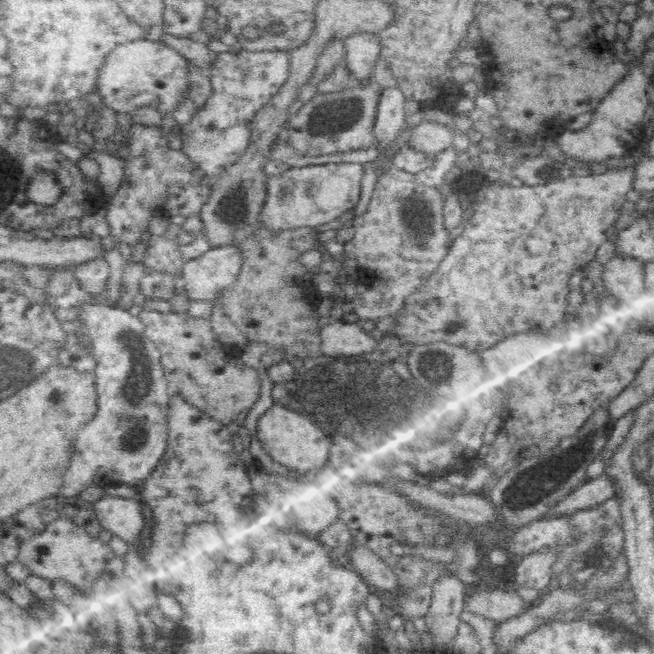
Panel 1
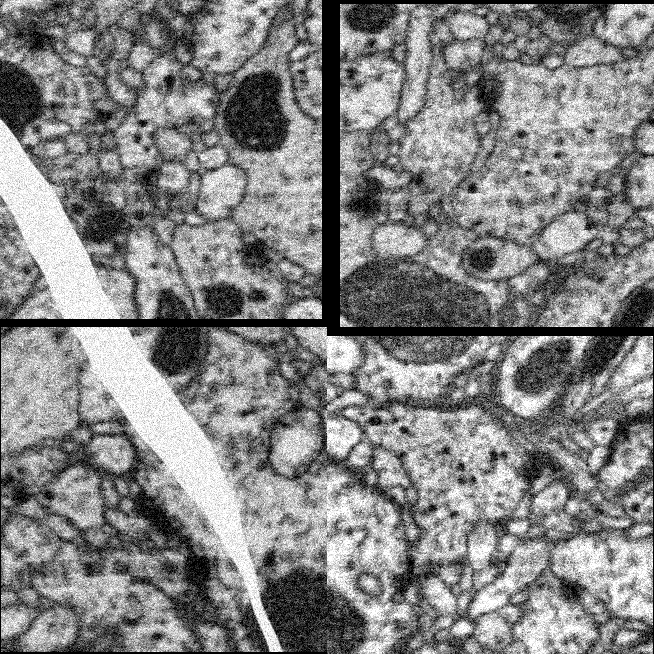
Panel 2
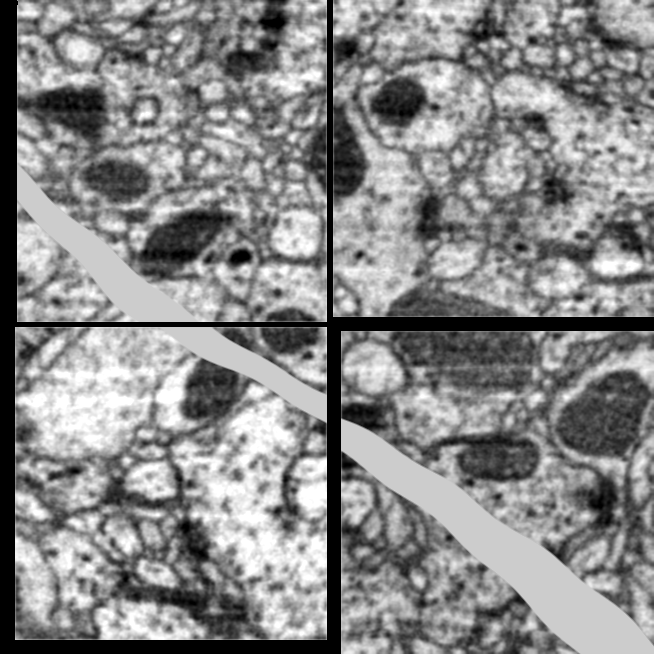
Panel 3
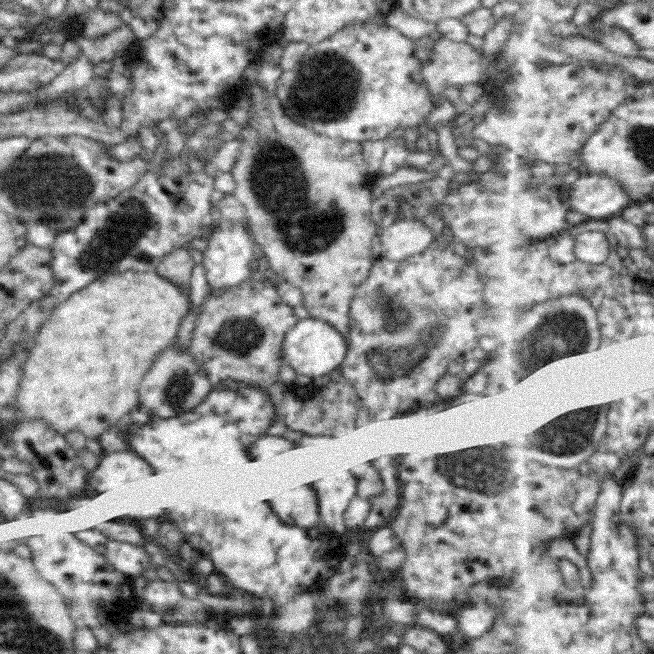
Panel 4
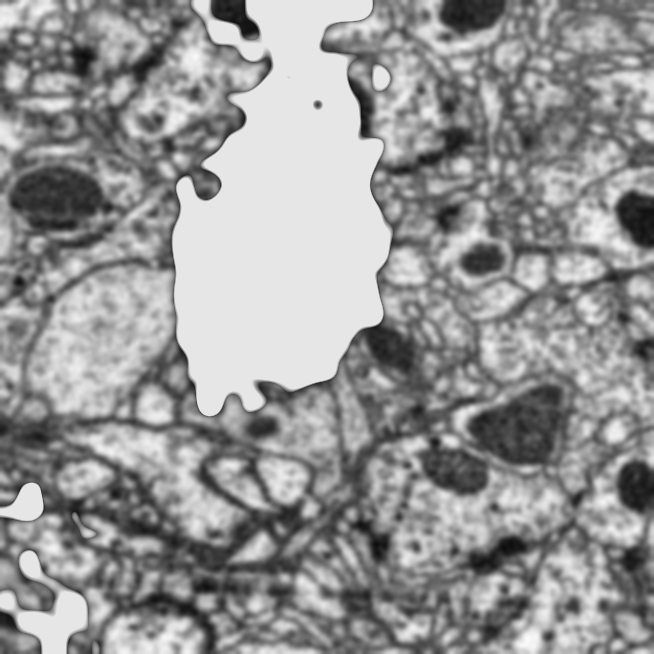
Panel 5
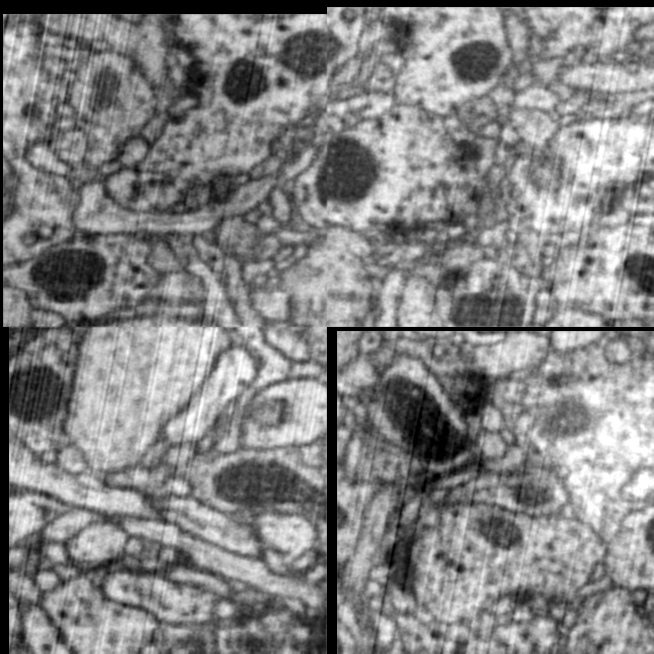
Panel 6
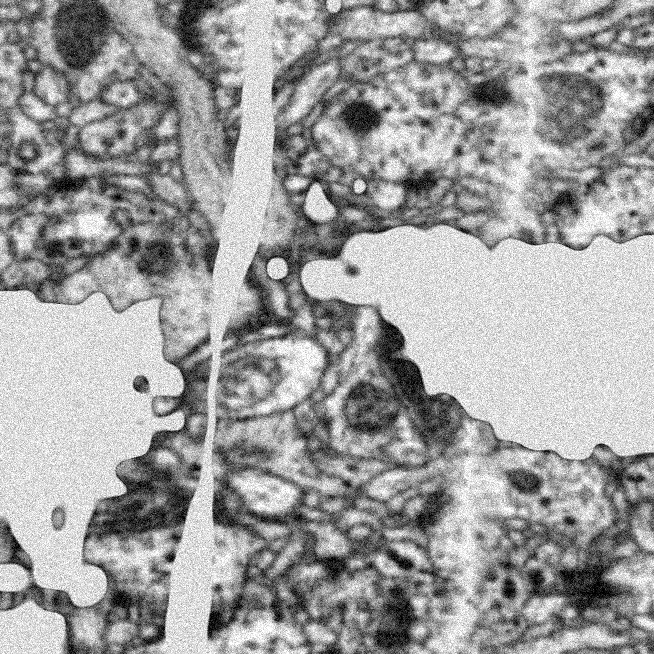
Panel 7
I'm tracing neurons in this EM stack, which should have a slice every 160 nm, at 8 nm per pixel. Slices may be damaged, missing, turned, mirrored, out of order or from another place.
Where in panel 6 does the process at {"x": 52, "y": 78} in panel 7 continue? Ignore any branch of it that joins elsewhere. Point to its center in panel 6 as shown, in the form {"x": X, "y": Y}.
{"x": 71, "y": 148}

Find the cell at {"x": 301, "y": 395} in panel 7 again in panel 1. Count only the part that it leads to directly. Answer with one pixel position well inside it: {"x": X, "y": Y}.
{"x": 292, "y": 440}

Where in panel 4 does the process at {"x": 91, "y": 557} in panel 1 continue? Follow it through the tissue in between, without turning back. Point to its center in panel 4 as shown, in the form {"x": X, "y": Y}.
{"x": 124, "y": 558}

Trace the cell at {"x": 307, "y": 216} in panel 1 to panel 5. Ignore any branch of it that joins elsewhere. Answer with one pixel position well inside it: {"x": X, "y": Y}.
{"x": 382, "y": 111}

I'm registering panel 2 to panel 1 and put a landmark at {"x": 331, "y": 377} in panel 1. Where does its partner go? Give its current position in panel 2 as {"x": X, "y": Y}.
{"x": 378, "y": 287}

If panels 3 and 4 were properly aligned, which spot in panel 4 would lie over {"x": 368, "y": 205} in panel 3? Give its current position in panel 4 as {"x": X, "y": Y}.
{"x": 312, "y": 204}

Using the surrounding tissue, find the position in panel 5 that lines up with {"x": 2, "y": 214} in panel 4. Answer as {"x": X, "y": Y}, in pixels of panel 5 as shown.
{"x": 6, "y": 220}

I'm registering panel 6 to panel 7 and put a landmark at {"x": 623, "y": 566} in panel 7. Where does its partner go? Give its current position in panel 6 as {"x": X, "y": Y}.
{"x": 612, "y": 625}

